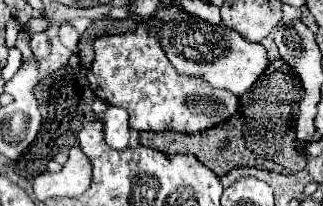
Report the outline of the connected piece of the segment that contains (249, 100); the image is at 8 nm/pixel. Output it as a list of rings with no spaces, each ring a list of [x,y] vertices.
[[[277,59],[269,63],[261,81],[257,81],[249,93],[241,97],[241,109],[231,121],[197,135],[139,133],[139,143],[163,153],[195,155],[219,177],[227,175],[235,167],[255,167],[281,175],[293,175],[303,171],[307,163],[305,147],[295,137],[295,113],[299,113],[299,81],[295,81],[295,77],[291,77],[291,69]]]

